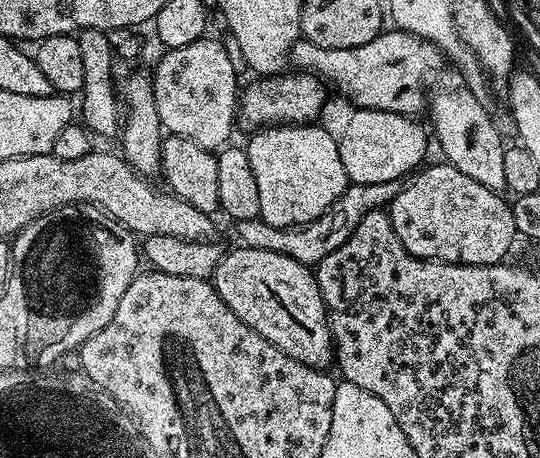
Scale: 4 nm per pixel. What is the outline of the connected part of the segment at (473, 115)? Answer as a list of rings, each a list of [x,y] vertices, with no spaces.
[[[459,82],[440,84],[430,92],[430,112],[432,108],[432,128],[434,140],[440,143],[444,151],[443,159],[454,165],[466,178],[474,178],[474,182],[482,182],[490,190],[503,193],[506,189],[506,174],[502,174],[502,158],[506,141],[500,137],[496,124],[492,121],[489,109],[468,87]]]

